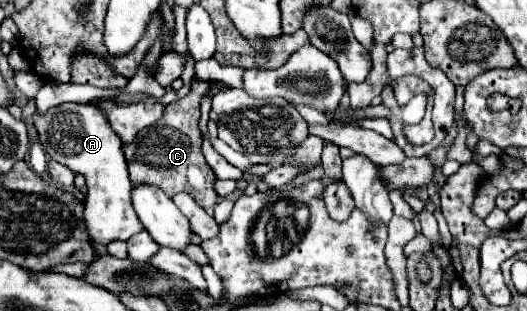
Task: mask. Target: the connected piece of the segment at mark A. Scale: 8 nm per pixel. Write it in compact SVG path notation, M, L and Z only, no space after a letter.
M65 103L49 109L45 115L35 115L35 127L39 141L47 149L47 155L61 165L81 173L87 181L85 225L89 229L91 245L109 245L111 241L127 241L143 229L131 199L127 199L127 187L131 187L127 175L127 163L123 157L123 143L113 133L107 117L95 105Z

